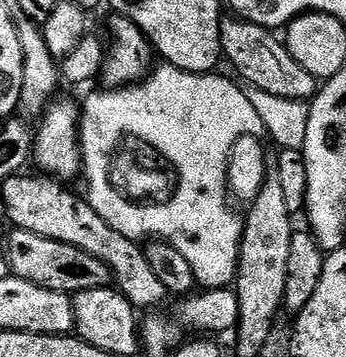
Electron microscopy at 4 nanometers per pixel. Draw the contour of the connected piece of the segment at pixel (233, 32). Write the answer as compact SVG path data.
M227 18L219 25L219 37L223 43L223 56L226 59L231 59L232 66L248 80L246 83L250 87L266 90L268 94L277 94L277 98L293 98L304 102L314 100L315 95L319 93L321 81L313 74L309 74L309 70L305 70L301 66L301 62L297 62L297 58L293 58L293 54L288 50L286 43L280 37L278 40L275 35L276 33L272 29L263 28L259 24L254 24L252 20L242 18Z

